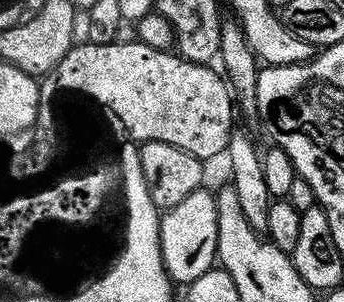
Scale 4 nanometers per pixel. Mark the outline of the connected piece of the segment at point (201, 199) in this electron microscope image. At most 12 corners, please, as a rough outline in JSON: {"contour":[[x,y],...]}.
{"contour":[[191,192],[161,214],[161,254],[174,283],[214,269],[217,199]]}

